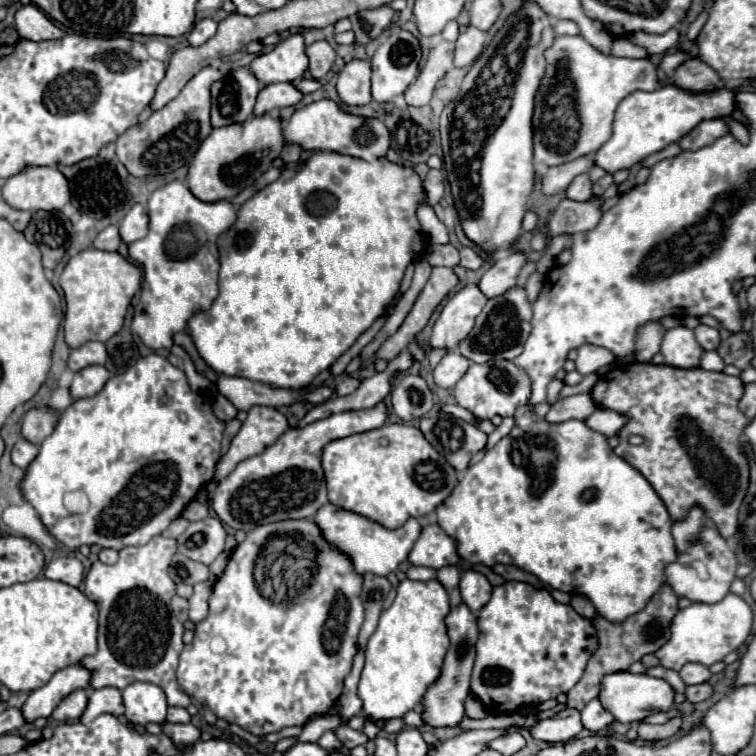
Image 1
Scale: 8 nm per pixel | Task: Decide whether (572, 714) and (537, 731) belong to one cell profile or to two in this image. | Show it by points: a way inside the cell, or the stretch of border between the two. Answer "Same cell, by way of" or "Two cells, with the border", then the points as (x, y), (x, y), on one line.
Same cell, by way of (571, 724)

